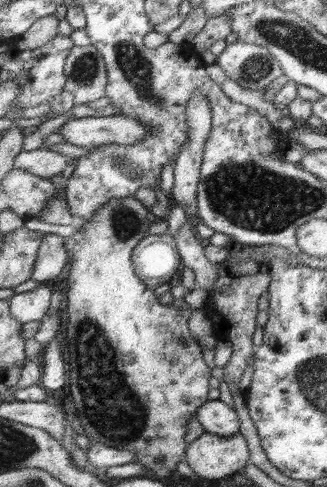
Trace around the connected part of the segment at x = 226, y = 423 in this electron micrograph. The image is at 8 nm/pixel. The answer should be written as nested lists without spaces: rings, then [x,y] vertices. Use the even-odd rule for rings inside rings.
[[[220,399],[199,406],[196,420],[210,434],[229,437],[240,432],[237,412]]]

